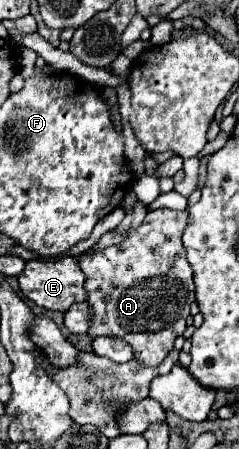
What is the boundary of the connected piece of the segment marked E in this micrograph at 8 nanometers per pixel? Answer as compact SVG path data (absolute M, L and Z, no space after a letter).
M64 256L60 260L28 260L24 272L18 276L20 290L26 298L46 310L66 312L74 302L86 302L88 292L84 290L84 272L80 270L78 256Z

